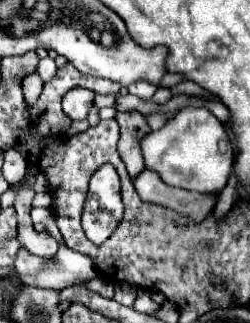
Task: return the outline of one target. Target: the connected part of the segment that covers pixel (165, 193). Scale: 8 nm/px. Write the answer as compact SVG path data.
M145 169L141 175L135 177L135 189L143 201L151 201L169 209L179 211L181 215L191 217L193 221L201 221L207 217L207 213L215 207L215 195L201 195L185 189L177 189L171 185L165 185L157 173Z

